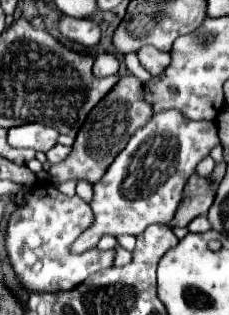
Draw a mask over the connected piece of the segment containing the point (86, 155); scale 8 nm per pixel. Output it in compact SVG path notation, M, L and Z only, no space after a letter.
M123 75L117 81L117 85L91 109L87 121L83 123L83 127L77 133L71 155L65 161L61 161L59 165L53 165L49 169L51 181L63 183L69 179L83 179L83 181L89 181L91 185L97 183L103 177L103 173L107 171L107 167L113 163L117 153L123 151L123 147L133 137L133 133L151 119L153 109L143 101L141 95L143 95L141 81L133 75Z

